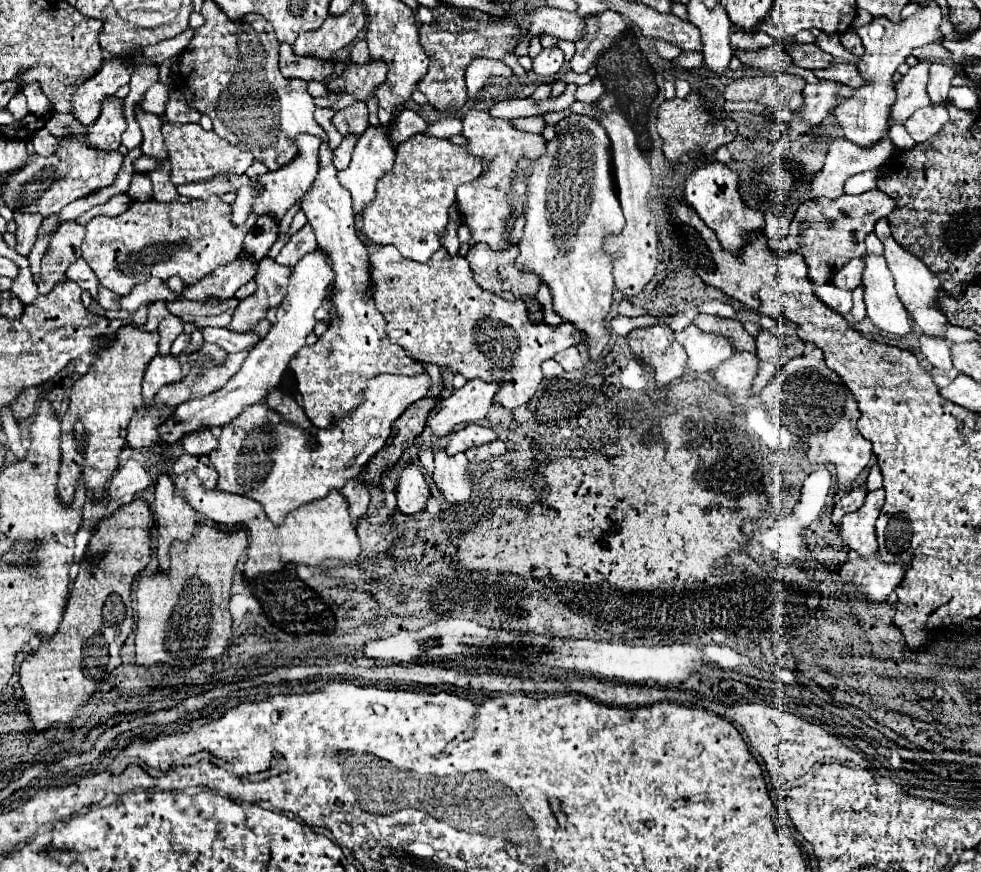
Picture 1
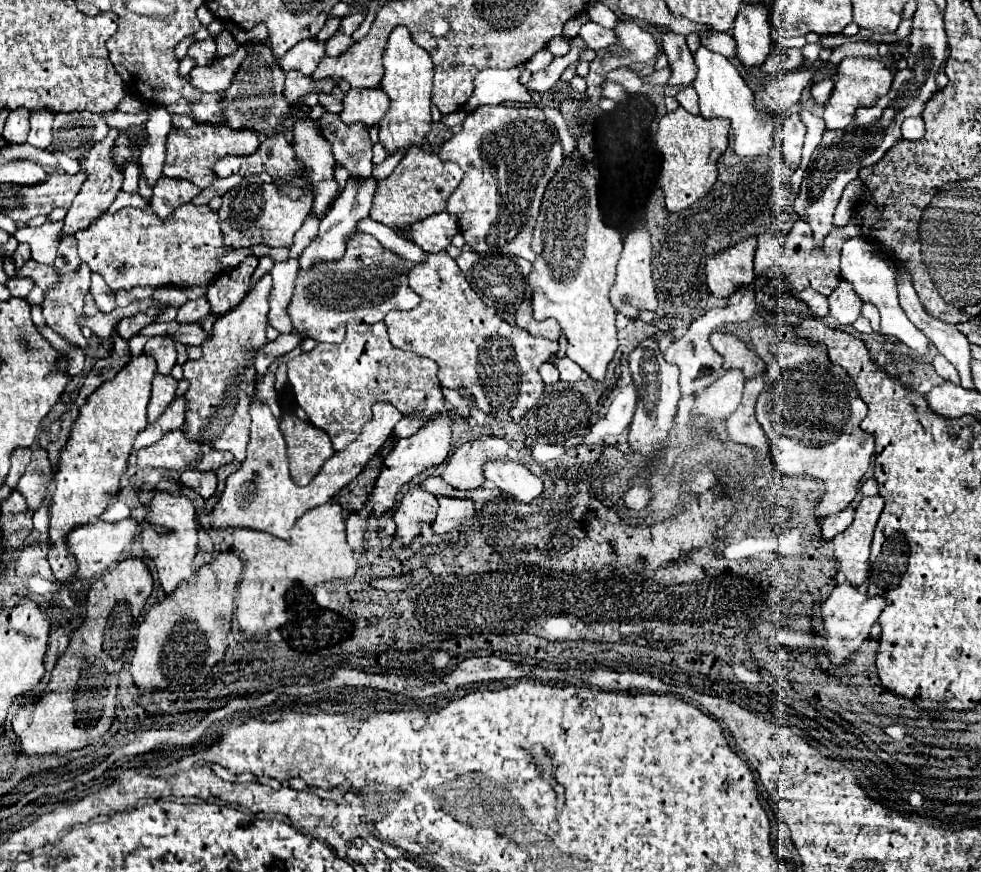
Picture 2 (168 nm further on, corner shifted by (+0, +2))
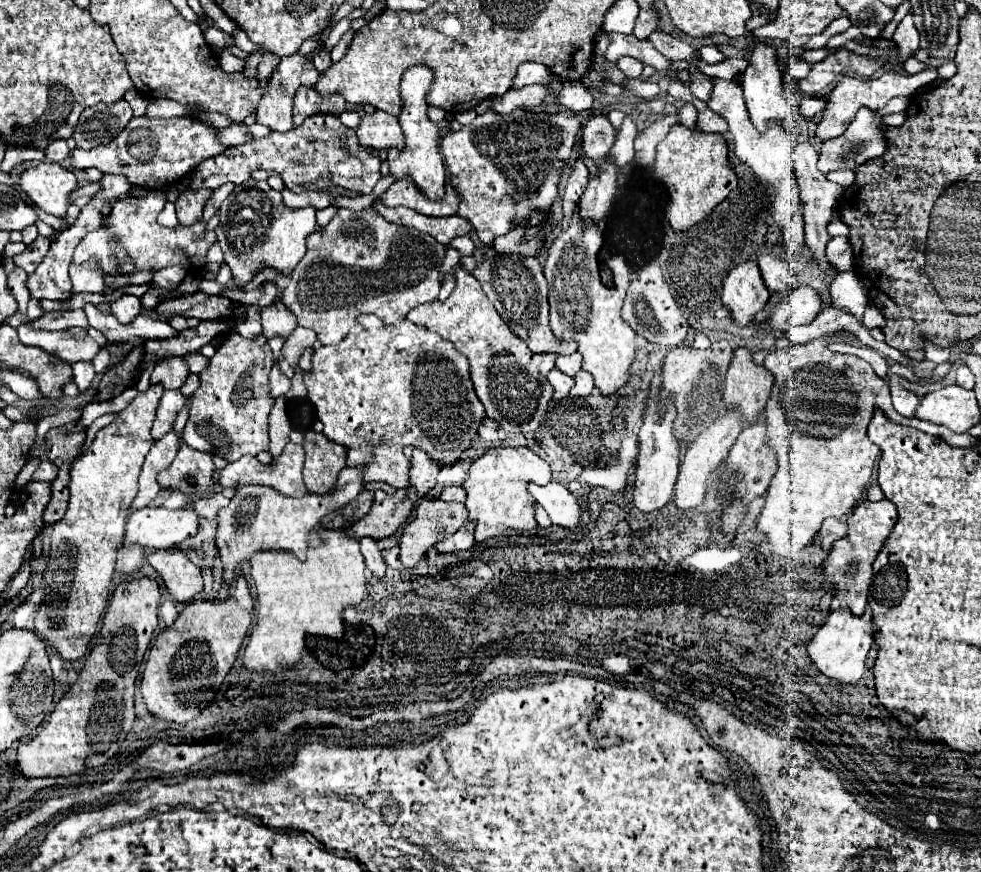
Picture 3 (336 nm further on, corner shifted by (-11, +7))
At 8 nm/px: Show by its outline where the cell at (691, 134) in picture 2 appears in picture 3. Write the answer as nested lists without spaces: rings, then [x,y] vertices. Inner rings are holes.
[[[675,125],[657,145],[653,175],[671,193],[667,221],[675,233],[685,233],[699,225],[737,187],[737,175],[727,167],[727,145],[723,135],[711,135],[699,129],[691,131],[683,125]]]

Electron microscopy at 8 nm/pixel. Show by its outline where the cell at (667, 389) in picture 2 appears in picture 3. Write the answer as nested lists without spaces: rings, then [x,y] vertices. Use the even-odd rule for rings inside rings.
[[[657,397],[647,403],[647,409],[643,413],[643,425],[639,431],[639,455],[637,455],[637,469],[635,469],[635,491],[633,491],[633,503],[643,513],[653,513],[663,509],[673,499],[673,487],[679,473],[679,443],[673,437],[673,415],[675,409],[669,403],[667,411],[663,415],[663,421],[657,421]]]

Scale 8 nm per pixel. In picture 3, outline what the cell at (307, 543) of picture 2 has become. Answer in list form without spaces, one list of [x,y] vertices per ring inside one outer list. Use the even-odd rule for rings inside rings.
[[[313,529],[309,537],[307,561],[301,563],[291,553],[257,553],[251,559],[251,579],[255,585],[257,617],[249,635],[249,645],[243,655],[243,667],[253,673],[281,673],[303,659],[305,639],[309,635],[341,639],[343,637],[343,611],[355,607],[365,599],[365,563],[359,551],[359,541],[349,537],[347,531]]]

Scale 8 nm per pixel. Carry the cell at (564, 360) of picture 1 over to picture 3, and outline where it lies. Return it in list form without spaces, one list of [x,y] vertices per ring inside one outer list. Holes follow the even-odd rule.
[[[579,371],[575,375],[575,387],[571,389],[571,397],[589,397],[593,391],[593,377],[589,377],[585,371]]]

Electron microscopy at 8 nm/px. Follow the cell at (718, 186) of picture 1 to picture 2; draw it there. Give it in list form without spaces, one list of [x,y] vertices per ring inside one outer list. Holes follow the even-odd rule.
[[[744,238],[720,252],[712,252],[706,258],[706,284],[708,288],[724,298],[736,292],[738,286],[750,284],[756,274],[752,258],[756,252],[756,238]]]

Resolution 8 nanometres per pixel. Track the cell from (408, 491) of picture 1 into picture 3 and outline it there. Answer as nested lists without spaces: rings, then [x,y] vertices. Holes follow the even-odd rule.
[[[421,499],[417,509],[415,509],[415,517],[413,521],[407,523],[407,527],[401,533],[399,539],[399,559],[403,563],[405,569],[413,569],[425,555],[427,551],[437,545],[439,541],[443,541],[445,537],[453,535],[461,525],[467,523],[467,509],[461,503],[445,503],[441,499]]]

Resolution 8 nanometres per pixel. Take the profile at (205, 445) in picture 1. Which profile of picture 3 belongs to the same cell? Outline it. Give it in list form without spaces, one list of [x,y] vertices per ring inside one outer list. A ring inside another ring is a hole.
[[[295,443],[285,445],[281,455],[277,457],[277,461],[271,465],[263,465],[257,461],[257,457],[245,455],[239,461],[229,463],[225,469],[219,471],[219,485],[223,489],[237,489],[243,485],[267,485],[279,493],[285,493],[287,497],[303,497],[307,493],[307,487],[305,487],[303,475],[301,475],[303,461],[305,461],[305,451],[301,445],[295,445]]]

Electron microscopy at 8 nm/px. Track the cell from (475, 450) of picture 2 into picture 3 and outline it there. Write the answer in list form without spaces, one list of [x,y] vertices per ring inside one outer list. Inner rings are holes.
[[[501,447],[489,449],[469,469],[469,479],[463,489],[467,491],[465,507],[469,519],[475,521],[475,545],[487,539],[501,539],[509,535],[537,535],[539,525],[535,521],[535,499],[529,493],[529,483],[547,485],[551,481],[549,465],[529,451],[527,447]]]

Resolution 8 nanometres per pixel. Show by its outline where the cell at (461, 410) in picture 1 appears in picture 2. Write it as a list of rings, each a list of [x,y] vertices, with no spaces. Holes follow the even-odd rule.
[[[434,414],[416,434],[402,438],[396,442],[394,450],[386,456],[384,460],[384,468],[382,474],[376,480],[376,488],[368,498],[368,504],[372,506],[372,510],[376,514],[382,514],[386,510],[392,508],[392,504],[396,502],[396,494],[398,490],[410,482],[418,472],[426,470],[432,464],[440,464],[446,460],[448,452],[450,452],[450,434],[452,434],[452,426],[454,426],[454,418],[450,418],[450,414]]]

